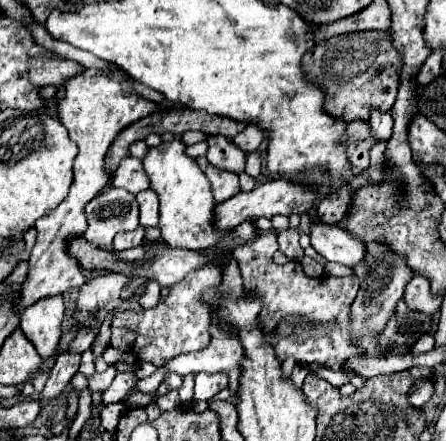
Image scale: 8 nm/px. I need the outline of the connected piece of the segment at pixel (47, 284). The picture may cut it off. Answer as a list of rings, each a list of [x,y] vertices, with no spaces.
[[[116,65],[108,69],[86,69],[84,73],[68,81],[66,97],[58,101],[58,115],[60,115],[62,125],[66,125],[70,139],[78,145],[78,155],[74,159],[74,181],[70,185],[66,199],[54,211],[50,211],[50,215],[44,215],[34,225],[38,231],[38,237],[36,237],[36,245],[28,259],[28,279],[22,283],[20,297],[16,299],[18,313],[22,313],[26,307],[36,303],[38,299],[62,295],[64,291],[72,287],[76,289],[82,287],[86,279],[76,259],[68,255],[66,241],[70,241],[72,237],[84,235],[86,231],[84,207],[106,187],[108,171],[106,171],[104,159],[106,159],[106,153],[114,137],[130,123],[146,115],[152,115],[154,111],[160,111],[160,107],[152,101],[142,99],[134,91],[132,81],[126,75],[126,71],[122,71]]]

